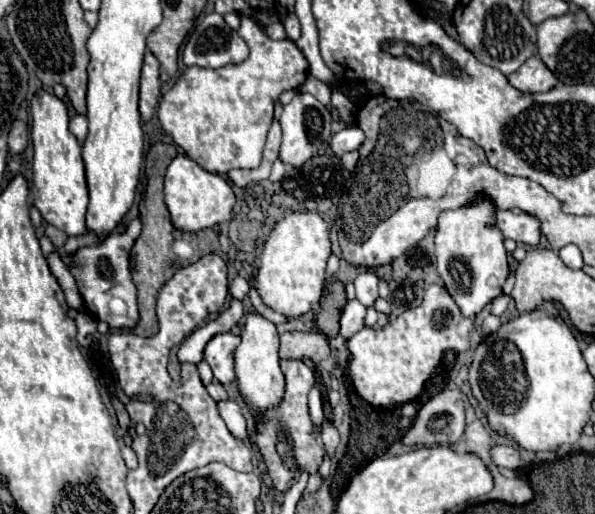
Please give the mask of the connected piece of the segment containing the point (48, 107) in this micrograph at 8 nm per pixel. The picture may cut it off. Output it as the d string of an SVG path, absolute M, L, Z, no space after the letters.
M42 89L34 95L30 113L30 137L34 152L34 205L50 225L66 231L68 235L84 235L88 231L84 221L88 207L88 187L84 175L82 147L68 131L68 109L60 99Z

